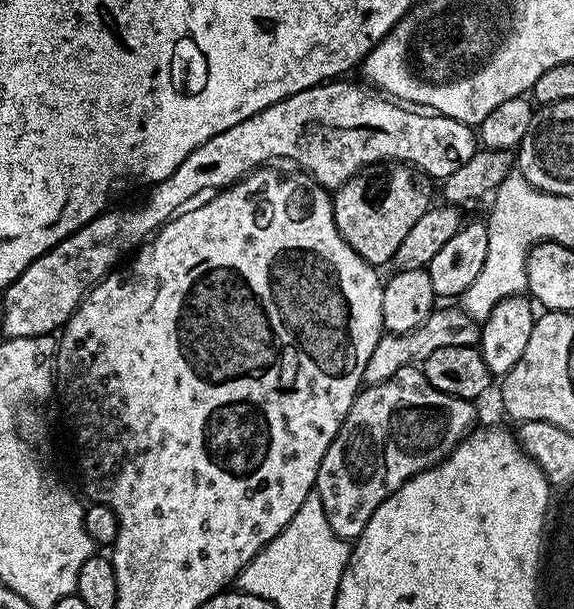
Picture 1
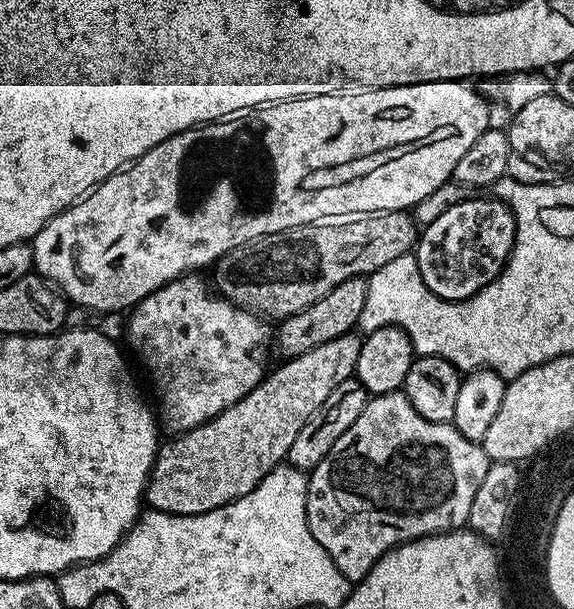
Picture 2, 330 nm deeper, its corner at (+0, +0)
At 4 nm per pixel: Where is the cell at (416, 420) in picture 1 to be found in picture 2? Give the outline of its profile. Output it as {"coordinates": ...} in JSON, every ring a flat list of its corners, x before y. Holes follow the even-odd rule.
{"coordinates":[[404,391,372,396,362,410,362,414,358,414,354,426,350,426,350,430,346,430,346,434,342,434,342,438,338,438,338,442,334,442,334,446,330,446,330,454,326,454,326,458,322,458,322,462,318,462,318,466,311,469,308,476,308,493,306,494,306,518,310,526,310,534,314,534,314,538,318,538,318,546,322,546,322,550,326,550,326,554,330,554,330,562,334,562,334,566,338,566,338,570,342,570,342,574,347,580,350,582,362,581,366,578,366,574,370,574,370,570,376,565,378,558,382,558,397,544,405,544,423,536,433,536,436,532,463,529,468,523,470,506,474,503,474,494,478,494,478,486,482,486,482,478,486,478,489,463,488,456,479,442,466,438,451,422,443,424,422,418,422,414,418,414,418,410,414,410,410,398]]}

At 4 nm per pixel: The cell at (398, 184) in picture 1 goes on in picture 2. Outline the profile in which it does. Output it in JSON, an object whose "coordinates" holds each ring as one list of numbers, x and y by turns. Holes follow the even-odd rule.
{"coordinates":[[363,276,346,278,346,282,334,286,334,290,326,294,326,298,318,298,314,306,279,321,274,332,274,344,275,347,280,347,281,357,301,356,306,354,306,350,314,350,314,346,322,346,322,342,349,335,357,327,359,315,366,303,367,284,368,281]]}

